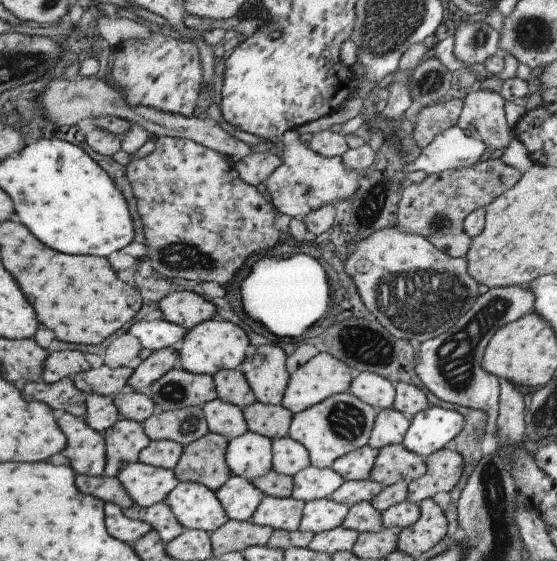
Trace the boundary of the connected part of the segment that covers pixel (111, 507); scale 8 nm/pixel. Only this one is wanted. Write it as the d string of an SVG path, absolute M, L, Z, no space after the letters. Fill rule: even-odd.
M109 502L106 504L107 529L111 531L111 535L115 535L115 539L121 540L126 544L134 544L147 535L154 527L143 520L134 520L127 517L124 513L125 509L119 507L118 504Z

